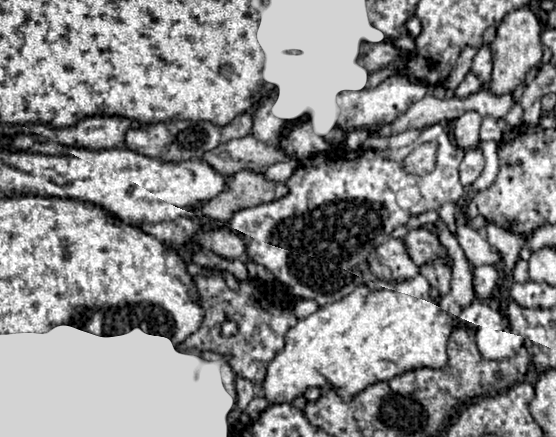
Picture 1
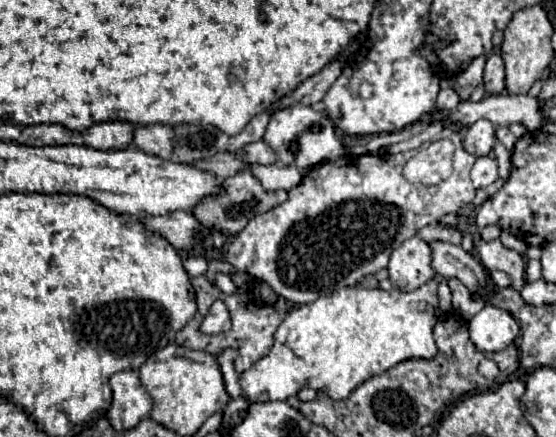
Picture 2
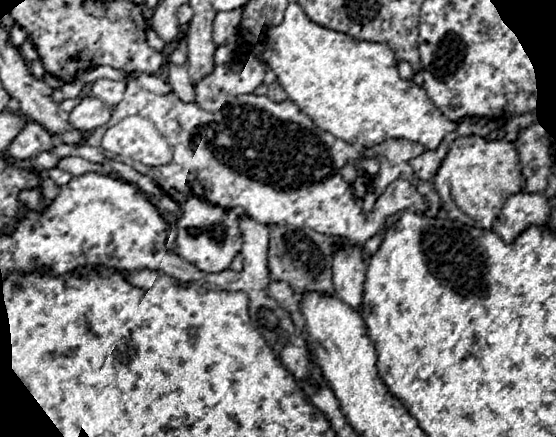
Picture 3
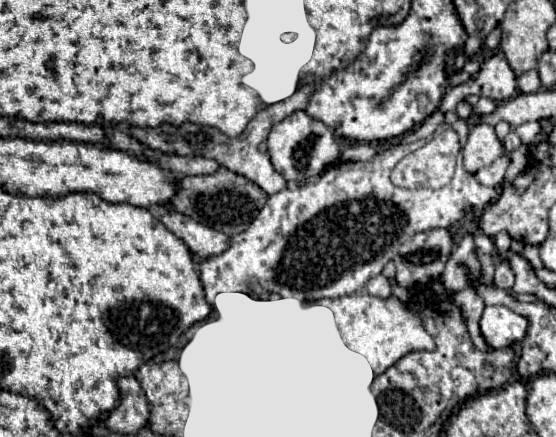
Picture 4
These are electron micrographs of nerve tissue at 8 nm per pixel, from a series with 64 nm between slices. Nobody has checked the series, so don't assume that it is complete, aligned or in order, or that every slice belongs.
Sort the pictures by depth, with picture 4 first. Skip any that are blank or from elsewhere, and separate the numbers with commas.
4, 3, 2, 1

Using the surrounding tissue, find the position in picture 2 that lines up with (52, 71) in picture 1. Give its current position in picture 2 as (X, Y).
(63, 76)

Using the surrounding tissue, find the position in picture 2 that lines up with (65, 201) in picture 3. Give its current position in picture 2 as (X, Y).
(426, 70)

